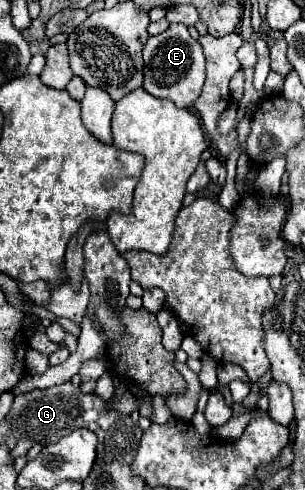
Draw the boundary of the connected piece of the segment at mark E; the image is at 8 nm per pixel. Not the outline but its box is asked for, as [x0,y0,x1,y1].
[143,25,205,107]

